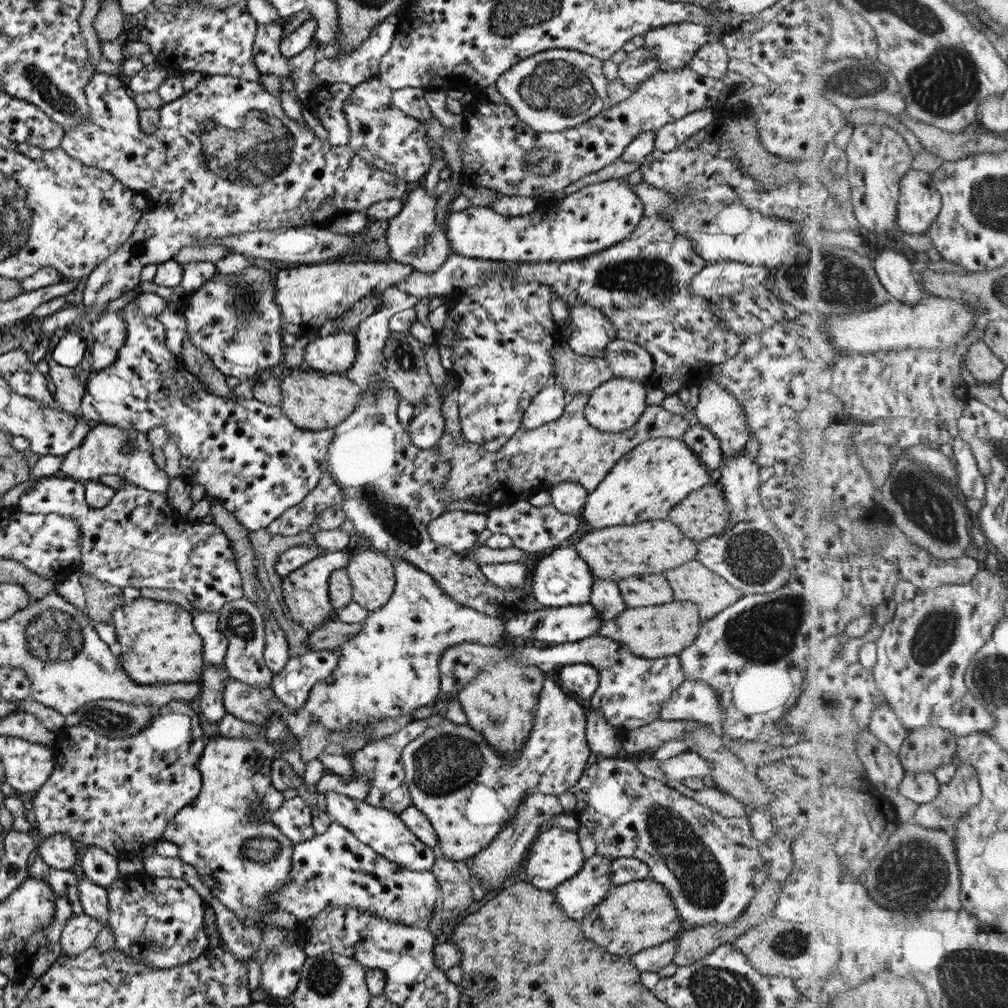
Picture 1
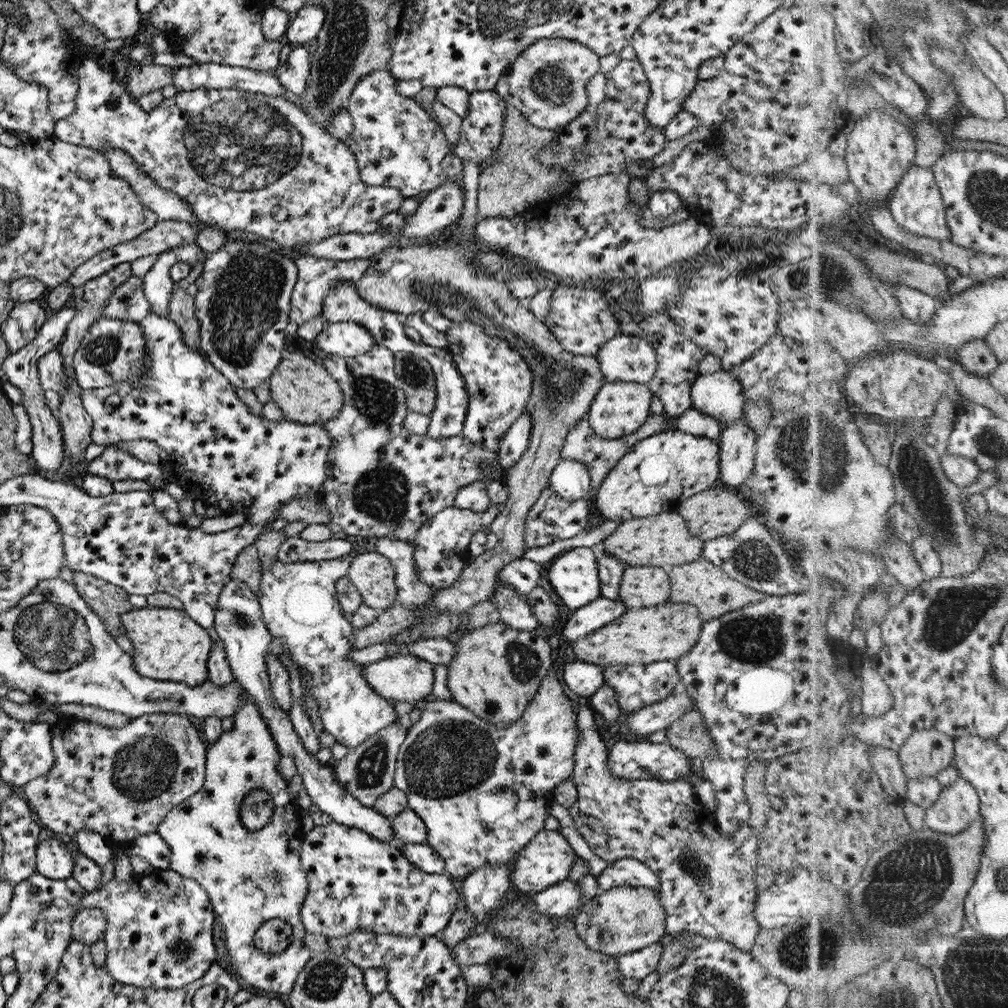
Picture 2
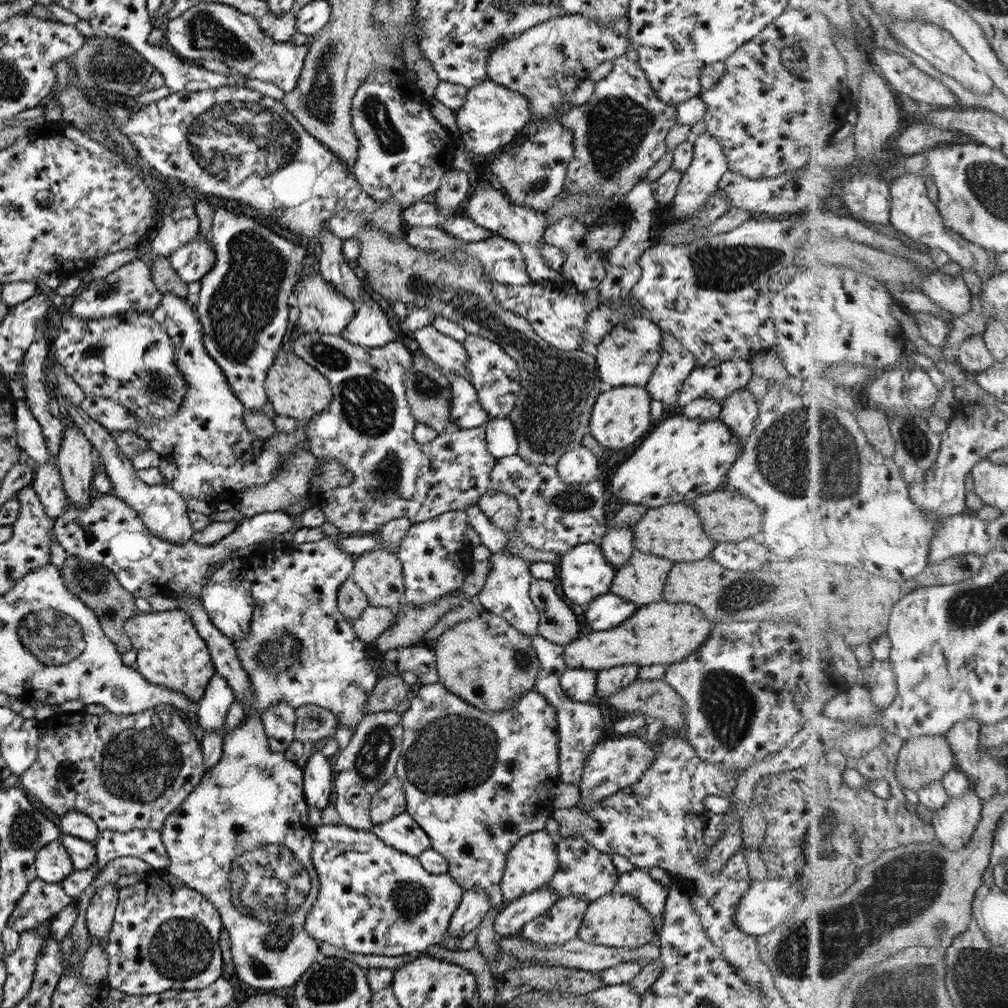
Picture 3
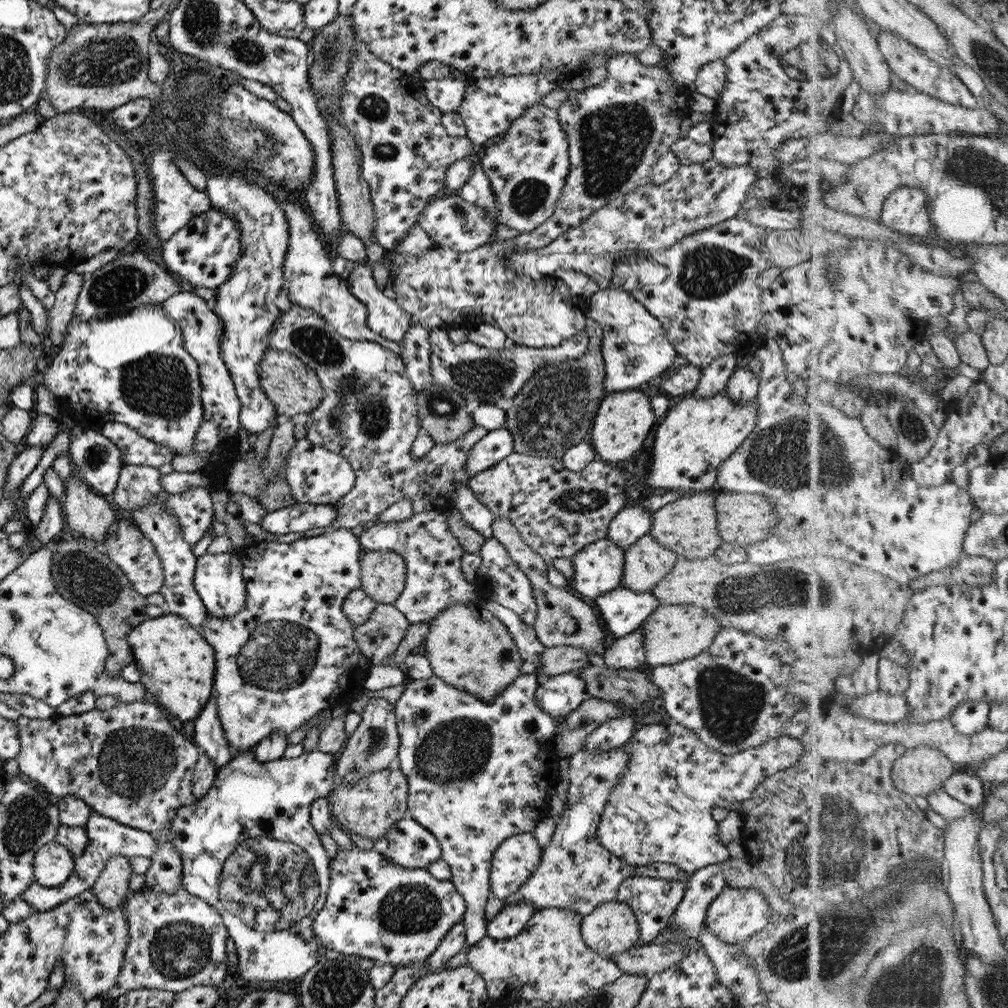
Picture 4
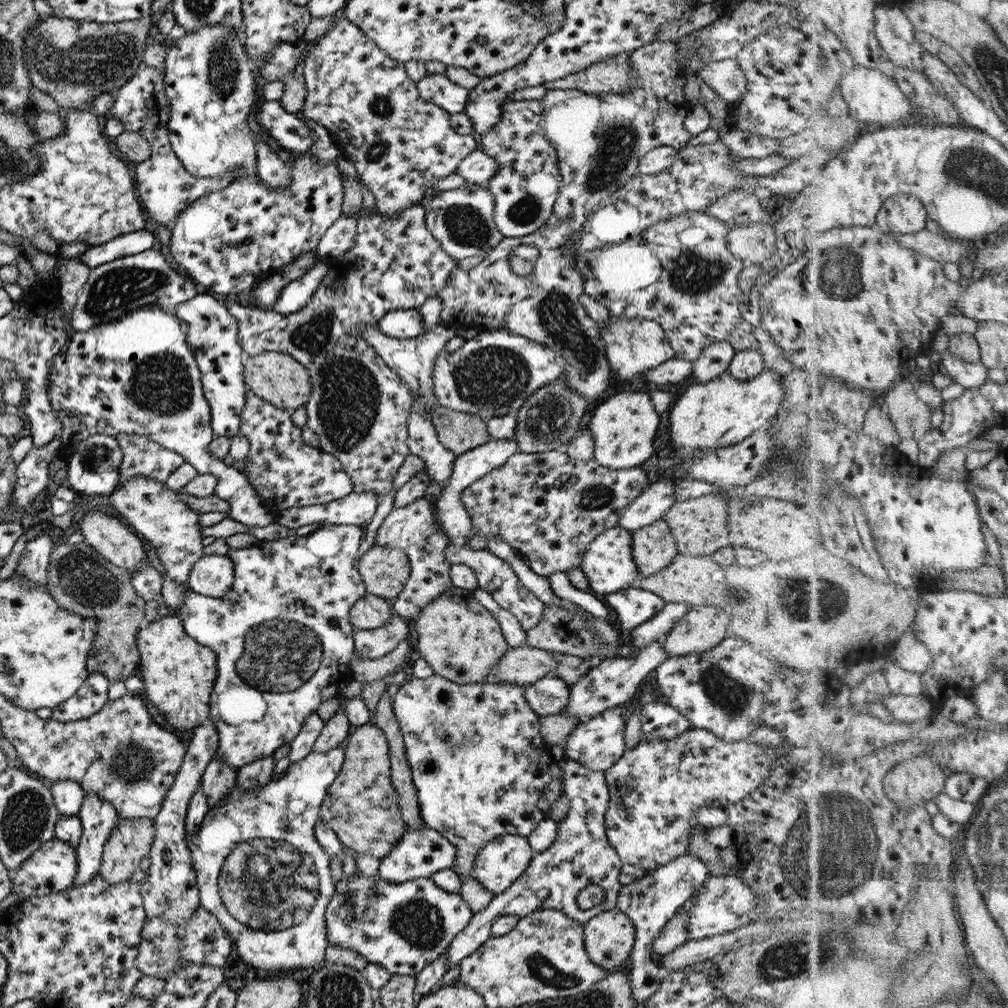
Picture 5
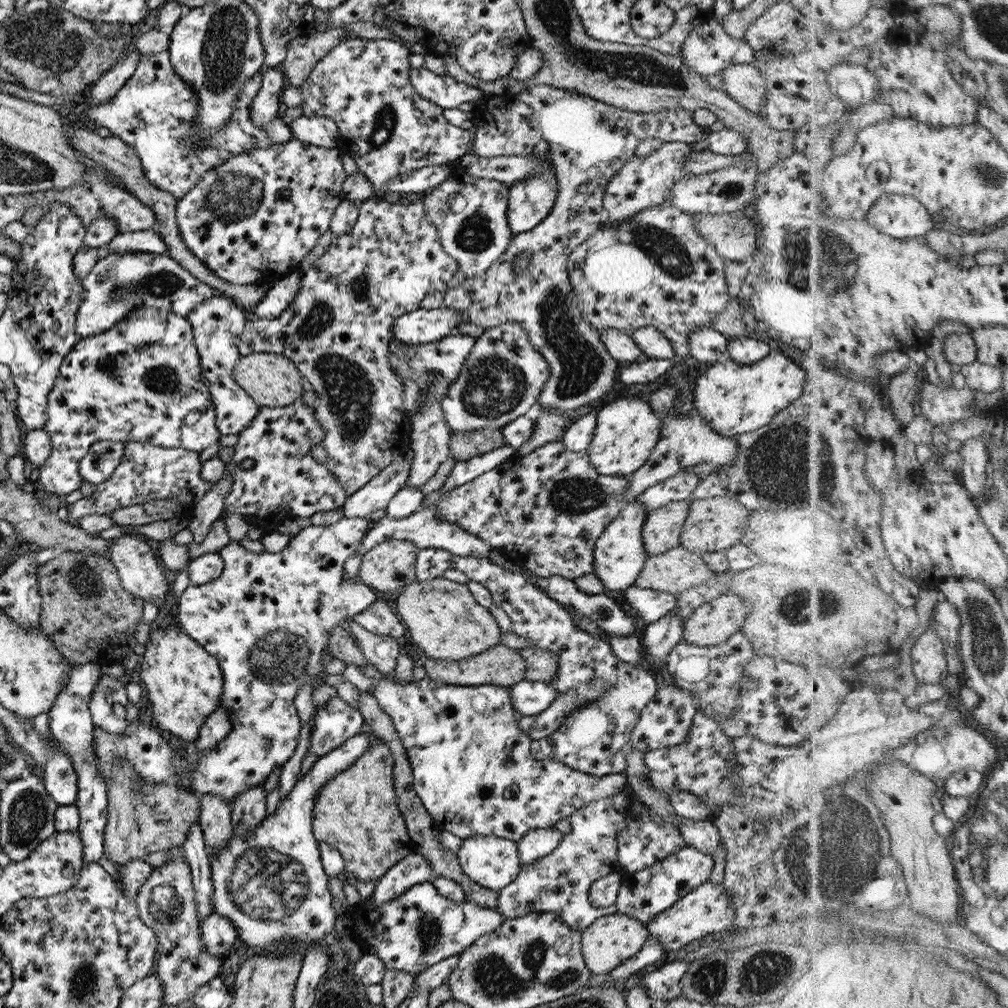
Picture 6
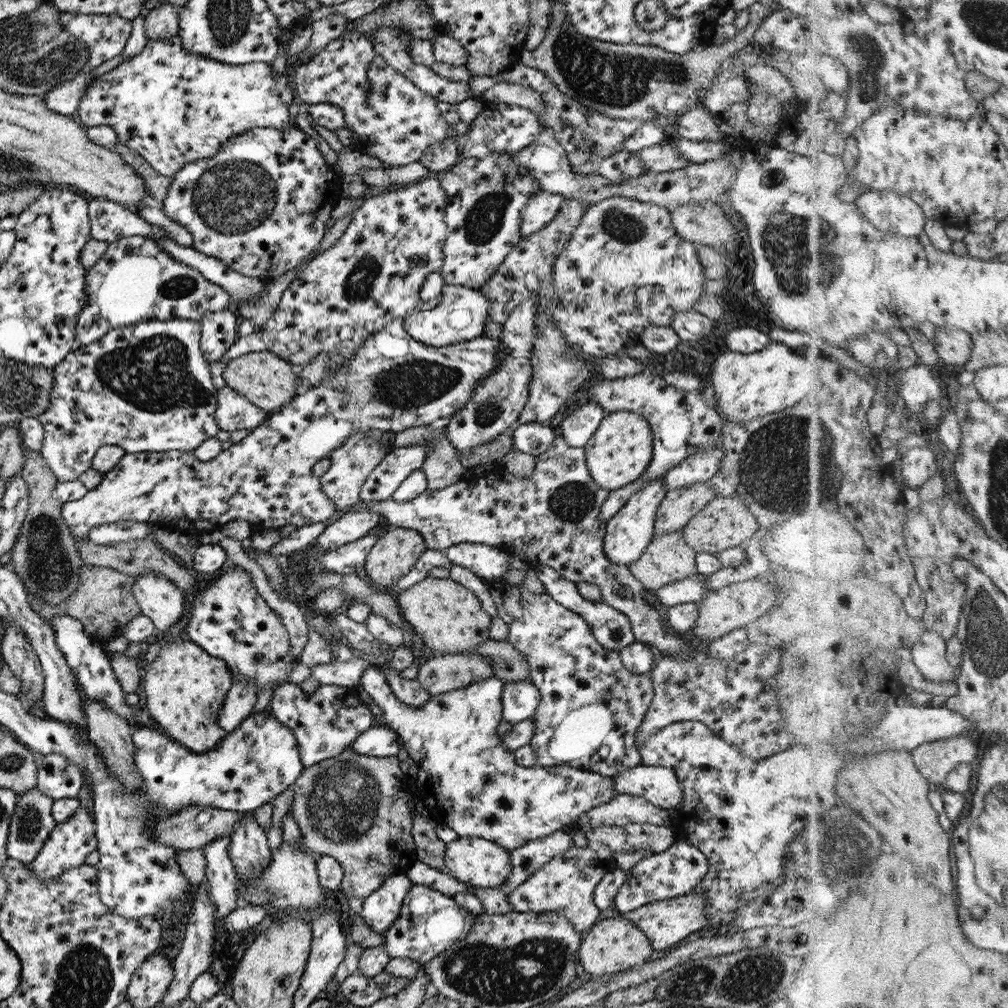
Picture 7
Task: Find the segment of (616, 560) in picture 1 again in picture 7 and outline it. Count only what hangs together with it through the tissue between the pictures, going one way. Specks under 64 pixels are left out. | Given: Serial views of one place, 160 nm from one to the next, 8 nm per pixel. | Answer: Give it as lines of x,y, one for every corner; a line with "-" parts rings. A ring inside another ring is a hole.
715,496
695,516
692,516
679,531
683,535
685,544
695,553
714,555
727,548
743,546
758,527
759,524
753,513
741,502
741,499

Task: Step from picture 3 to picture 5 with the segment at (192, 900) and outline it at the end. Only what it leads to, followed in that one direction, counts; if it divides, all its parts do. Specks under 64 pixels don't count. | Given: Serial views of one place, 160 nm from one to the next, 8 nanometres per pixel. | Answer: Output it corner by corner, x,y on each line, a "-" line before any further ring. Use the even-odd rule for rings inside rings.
200,905
195,908
193,916
189,916
187,922
181,922
179,926
167,924
161,918
145,919
144,922
140,933
141,944
137,948
135,960
136,969
143,977
154,976
165,980
172,970
187,967
187,965
207,965
207,967
219,969
224,967
232,940
225,928
222,928
219,922

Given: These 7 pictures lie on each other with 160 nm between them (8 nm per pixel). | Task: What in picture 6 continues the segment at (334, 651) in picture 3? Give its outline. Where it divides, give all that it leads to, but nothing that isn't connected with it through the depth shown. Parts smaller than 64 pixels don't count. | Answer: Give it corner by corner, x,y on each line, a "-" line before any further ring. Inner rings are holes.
343,516
331,525
302,528
281,552
275,554
263,550
257,554
247,552
231,541
218,553
224,562
221,574
207,584
189,584
181,592
174,608
177,620
187,636
216,658
223,679
218,706
228,712
231,728
227,736
210,750
194,752
186,746
173,750
171,783
187,779
189,794
219,795
232,806
240,792
262,786
269,772
288,761
300,731
294,705
297,689
312,676
320,676
316,688
325,684
323,680
327,674
320,660
328,653
328,632
336,626
347,627
353,617
375,600
374,590
356,578
344,576
346,560
359,547
367,531
367,519

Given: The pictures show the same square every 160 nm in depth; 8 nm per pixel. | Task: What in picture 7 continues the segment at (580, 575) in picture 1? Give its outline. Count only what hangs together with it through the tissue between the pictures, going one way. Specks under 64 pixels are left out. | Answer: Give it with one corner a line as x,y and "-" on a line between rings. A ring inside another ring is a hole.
661,475
659,479
645,481
630,497
628,501
608,518
603,536
603,553
606,559
628,567
633,560
637,560
653,539
653,519
661,499
667,492
665,481

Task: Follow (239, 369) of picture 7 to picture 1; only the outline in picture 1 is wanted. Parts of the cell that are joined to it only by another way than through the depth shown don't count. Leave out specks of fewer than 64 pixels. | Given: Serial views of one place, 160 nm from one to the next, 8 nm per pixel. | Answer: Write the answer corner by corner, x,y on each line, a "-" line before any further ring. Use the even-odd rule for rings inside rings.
299,367
285,371
280,379
281,413
299,429
323,431
333,429
361,401
362,390
345,375
320,372

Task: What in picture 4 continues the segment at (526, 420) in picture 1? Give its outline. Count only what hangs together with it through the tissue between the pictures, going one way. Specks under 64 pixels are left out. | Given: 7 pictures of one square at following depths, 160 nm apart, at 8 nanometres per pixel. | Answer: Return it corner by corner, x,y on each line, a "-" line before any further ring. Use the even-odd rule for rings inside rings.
504,428
487,431
476,444
473,444
465,462
465,476
470,478
491,468
498,460
513,453
511,434

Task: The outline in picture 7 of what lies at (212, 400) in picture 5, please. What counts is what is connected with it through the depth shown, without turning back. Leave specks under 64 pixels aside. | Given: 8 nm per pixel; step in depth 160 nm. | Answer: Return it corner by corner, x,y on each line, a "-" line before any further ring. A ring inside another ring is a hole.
232,308
203,315
199,320
199,350
207,364
223,358
237,334
237,314
-
229,387
216,389
215,423
218,430
229,434
235,430
253,430
267,414

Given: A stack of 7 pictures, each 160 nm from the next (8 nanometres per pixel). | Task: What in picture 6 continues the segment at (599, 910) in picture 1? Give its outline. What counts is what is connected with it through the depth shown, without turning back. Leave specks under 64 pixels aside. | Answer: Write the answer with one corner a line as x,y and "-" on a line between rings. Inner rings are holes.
618,913
601,916
589,924
588,928
580,931
580,954
591,974
608,974
633,954
637,954
647,937
648,932
644,924
633,918

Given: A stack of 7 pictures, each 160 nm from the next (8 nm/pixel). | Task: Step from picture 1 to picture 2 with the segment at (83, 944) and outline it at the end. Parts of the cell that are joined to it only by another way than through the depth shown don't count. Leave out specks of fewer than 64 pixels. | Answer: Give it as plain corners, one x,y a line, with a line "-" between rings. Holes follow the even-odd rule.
85,908
72,918
70,938
89,946
103,938
106,924
104,913
100,909

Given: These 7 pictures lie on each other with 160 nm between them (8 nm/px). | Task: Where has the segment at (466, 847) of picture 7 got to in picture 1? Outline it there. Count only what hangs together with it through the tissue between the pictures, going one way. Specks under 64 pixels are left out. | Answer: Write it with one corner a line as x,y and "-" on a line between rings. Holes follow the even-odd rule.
563,827
541,830
528,847
523,860
525,865
522,880
541,891
552,891
557,885
571,879
576,872
581,870
584,863
581,846
577,841
577,832

